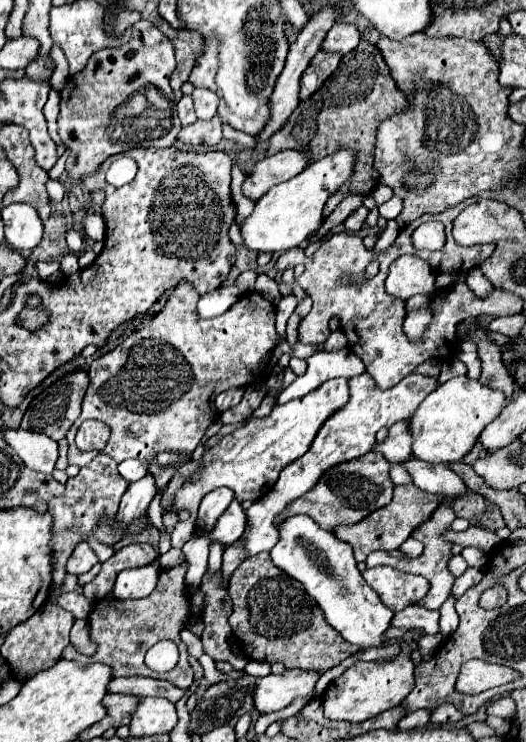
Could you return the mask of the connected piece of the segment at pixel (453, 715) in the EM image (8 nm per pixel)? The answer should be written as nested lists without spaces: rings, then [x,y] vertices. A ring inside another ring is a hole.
[[[451,703],[439,705],[433,711],[433,715],[431,715],[431,723],[433,725],[447,725],[449,721],[459,721],[459,719],[461,719],[461,715],[459,715],[459,711]]]

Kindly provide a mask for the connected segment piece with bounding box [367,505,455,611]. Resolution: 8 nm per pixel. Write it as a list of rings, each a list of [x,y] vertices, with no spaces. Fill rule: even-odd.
[[[441,505],[441,507],[437,509],[437,513],[433,513],[431,521],[427,521],[425,525],[417,527],[417,529],[411,533],[413,539],[417,539],[417,541],[421,541],[421,543],[425,545],[425,551],[423,551],[421,557],[417,557],[417,559],[413,559],[413,561],[401,561],[401,559],[397,559],[397,557],[387,555],[387,551],[373,551],[373,553],[367,557],[367,567],[389,565],[389,567],[397,567],[397,569],[401,569],[401,571],[409,571],[409,573],[415,573],[415,575],[425,577],[425,579],[429,581],[429,593],[427,593],[417,605],[421,605],[421,607],[425,607],[425,609],[435,609],[435,611],[439,611],[441,605],[443,605],[443,601],[449,597],[451,587],[453,587],[453,575],[451,575],[449,569],[447,569],[447,563],[449,563],[449,559],[451,559],[453,553],[451,553],[451,545],[449,545],[447,541],[443,541],[443,537],[441,537],[443,529],[449,529],[449,525],[451,525],[453,519],[455,519],[455,513],[449,511],[447,505]]]

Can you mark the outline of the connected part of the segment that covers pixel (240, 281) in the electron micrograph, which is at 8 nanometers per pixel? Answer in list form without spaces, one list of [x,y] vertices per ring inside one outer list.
[[[243,271],[239,277],[237,277],[237,281],[235,281],[235,285],[241,289],[241,291],[253,291],[253,285],[255,285],[255,279],[257,279],[257,273],[255,271]]]

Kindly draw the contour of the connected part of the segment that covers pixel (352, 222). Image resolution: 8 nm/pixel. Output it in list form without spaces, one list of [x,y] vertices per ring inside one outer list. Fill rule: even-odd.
[[[359,207],[359,209],[355,209],[347,219],[345,219],[345,227],[349,229],[349,231],[359,231],[361,227],[363,227],[363,223],[365,223],[365,219],[367,219],[367,207]]]

